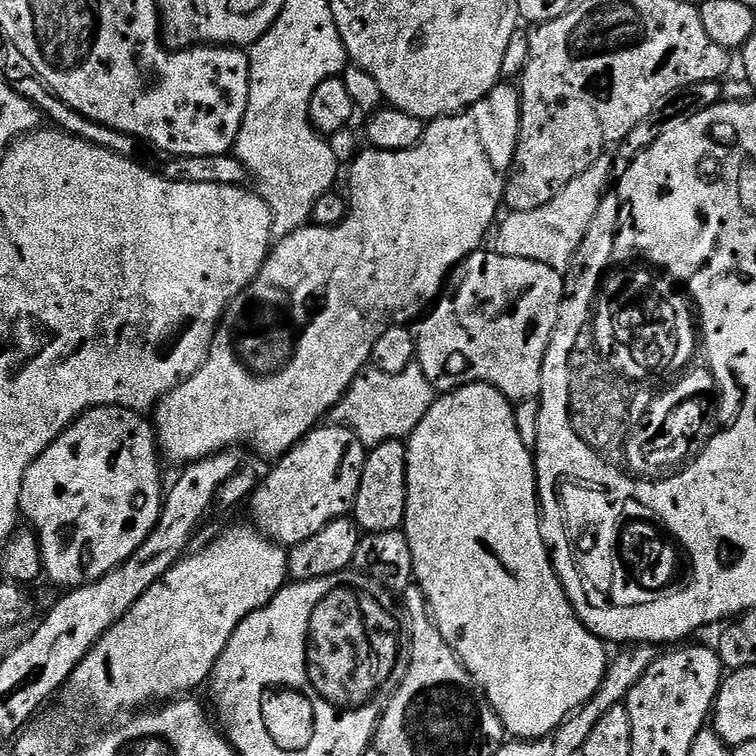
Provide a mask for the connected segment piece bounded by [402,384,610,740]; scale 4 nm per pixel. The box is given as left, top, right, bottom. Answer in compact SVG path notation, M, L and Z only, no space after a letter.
M467 384L456 388L453 392L437 395L432 401L430 410L418 422L418 426L407 437L406 478L408 493L406 494L406 514L402 531L410 542L410 555L414 558L414 584L422 590L428 600L428 609L436 621L442 638L456 651L456 657L462 666L472 675L472 681L487 696L492 709L504 723L504 731L509 737L517 740L537 740L564 723L574 712L579 712L592 695L604 684L604 675L608 672L610 653L605 641L597 638L585 626L573 608L564 587L556 577L556 569L552 562L552 553L548 551L542 534L540 514L540 495L536 489L536 461L533 449L522 442L518 435L518 425L514 423L516 413L513 401L489 384Z

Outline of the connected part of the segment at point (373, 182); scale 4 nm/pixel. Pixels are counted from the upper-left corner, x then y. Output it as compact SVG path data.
M501 82L497 84L494 90L490 90L490 94L486 94L486 98L482 98L474 106L465 108L463 112L457 112L455 116L442 116L438 120L433 120L424 129L424 137L420 139L420 143L407 148L401 152L387 152L381 148L373 148L371 146L365 147L365 152L357 158L352 164L352 169L348 172L348 192L346 191L346 199L348 202L348 213L344 215L344 220L338 226L333 228L318 228L315 226L305 226L294 230L294 234L290 234L286 238L275 241L273 243L266 262L262 266L262 270L257 274L256 280L250 282L250 286L246 286L243 292L232 299L231 304L224 310L224 317L220 320L220 325L216 327L216 337L210 346L210 354L206 358L206 362L192 375L189 380L182 382L174 390L170 390L170 394L166 394L160 399L159 404L154 409L154 427L156 430L156 438L160 445L160 451L165 457L168 456L174 463L180 464L179 466L187 466L193 460L205 460L208 456L215 456L217 452L227 452L229 450L239 449L239 444L252 444L252 448L260 456L272 456L271 458L279 458L285 456L287 452L292 449L297 442L304 439L313 428L321 423L320 416L327 417L331 413L332 408L339 402L343 396L350 390L350 386L356 381L357 376L369 367L372 359L372 351L374 350L374 342L378 342L378 338L382 338L382 334L386 334L388 328L393 327L397 323L396 320L403 314L406 319L415 321L417 318L425 315L426 309L435 304L440 293L444 291L449 276L452 275L458 265L472 252L481 251L484 239L489 239L490 233L493 231L494 225L497 223L498 217L501 215L500 208L504 204L504 184L508 181L508 171L512 165L512 159L516 153L516 143L518 142L518 130L520 129L520 90L515 83L507 84Z

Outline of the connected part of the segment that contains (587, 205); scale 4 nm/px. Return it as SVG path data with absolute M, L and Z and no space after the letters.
M611 151L604 152L602 158L598 158L598 162L590 166L590 170L582 170L582 174L574 178L574 182L566 182L566 186L562 186L562 190L558 190L558 194L554 194L554 198L550 198L546 206L525 212L509 211L508 217L505 215L495 229L494 251L506 258L526 258L530 262L542 262L551 268L567 269L578 246L582 246L586 238L586 230L590 230L590 222L594 222L594 214L598 214L598 206L609 191L612 157Z

